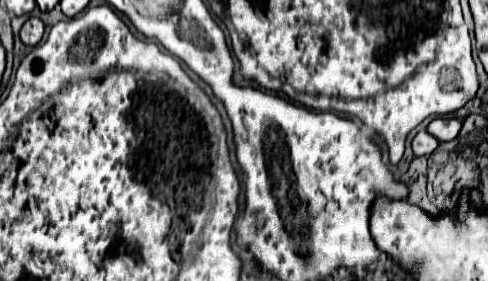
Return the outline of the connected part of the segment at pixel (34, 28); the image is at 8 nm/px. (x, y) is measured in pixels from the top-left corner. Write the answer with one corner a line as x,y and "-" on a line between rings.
30,17
30,19
22,25
22,29
20,29
20,39
22,39
22,43
24,43
24,45
30,45
30,47
38,45
40,39
42,39
42,35
44,35
44,23
42,23
42,19
38,19
38,17

